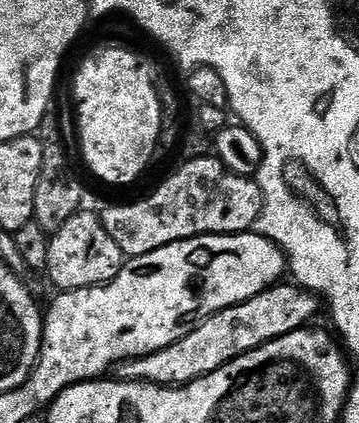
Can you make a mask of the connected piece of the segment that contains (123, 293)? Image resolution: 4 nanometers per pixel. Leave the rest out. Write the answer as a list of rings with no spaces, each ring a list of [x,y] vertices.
[[[251,231],[248,233],[206,233],[202,237],[193,237],[192,239],[184,239],[172,243],[168,247],[160,247],[156,251],[152,251],[148,255],[140,255],[139,257],[131,257],[123,264],[122,270],[116,275],[116,279],[112,279],[107,285],[93,285],[90,289],[72,289],[62,291],[57,294],[58,298],[47,308],[44,313],[42,322],[42,346],[38,352],[38,361],[34,364],[38,369],[38,373],[31,371],[33,377],[38,377],[38,385],[27,385],[26,389],[20,386],[22,393],[42,393],[42,401],[46,402],[48,407],[58,398],[68,387],[78,385],[81,381],[93,381],[101,378],[103,375],[109,374],[112,367],[117,367],[121,361],[131,361],[137,357],[147,357],[156,351],[160,351],[164,347],[168,347],[172,343],[176,343],[184,335],[190,333],[191,327],[198,324],[204,317],[210,317],[214,313],[224,311],[233,305],[244,303],[248,299],[252,299],[256,295],[260,295],[277,284],[278,278],[278,261],[274,261],[274,257],[262,257],[262,241],[258,241],[262,235],[261,232]]]

